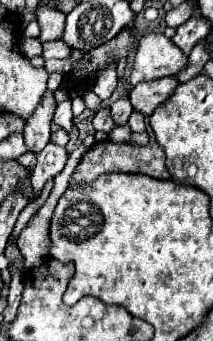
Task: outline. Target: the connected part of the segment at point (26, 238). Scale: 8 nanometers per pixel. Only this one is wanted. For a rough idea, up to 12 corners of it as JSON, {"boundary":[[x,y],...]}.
{"boundary":[[81,143],[65,169],[55,177],[53,191],[29,219],[17,245],[25,269],[49,257],[49,221],[69,177],[89,147]]}

